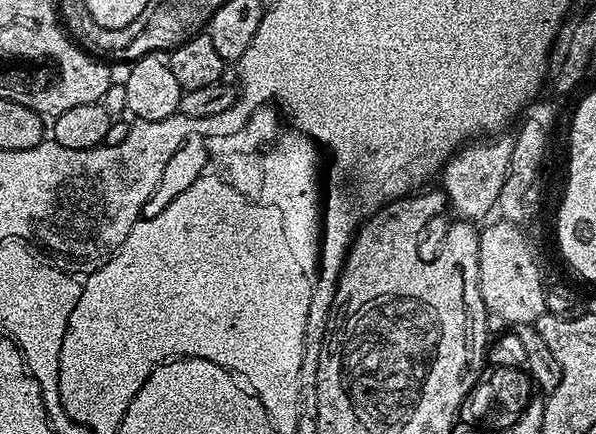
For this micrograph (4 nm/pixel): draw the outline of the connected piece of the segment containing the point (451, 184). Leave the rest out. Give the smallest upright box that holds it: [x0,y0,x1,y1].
[441,136,512,222]

